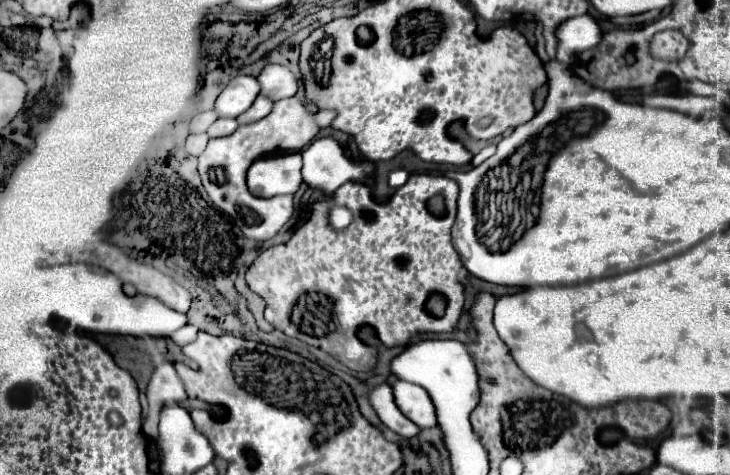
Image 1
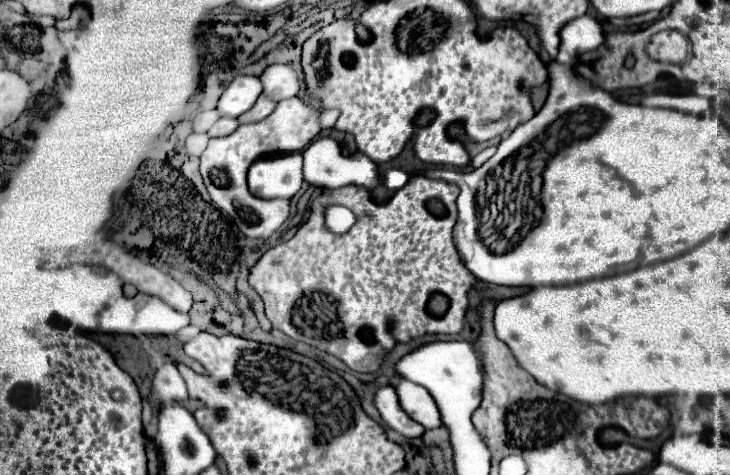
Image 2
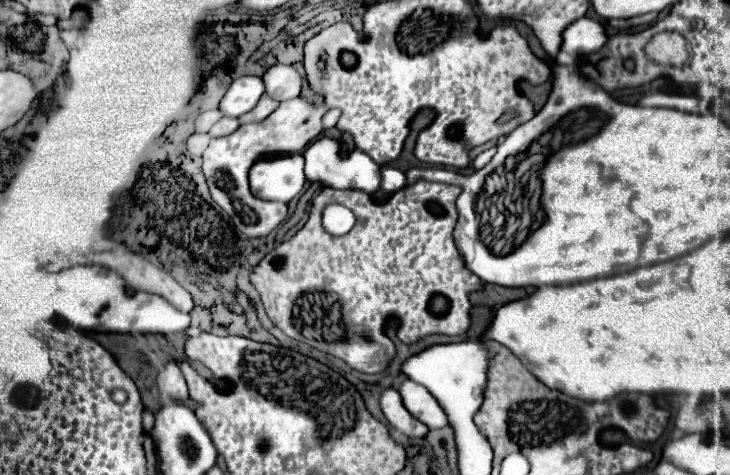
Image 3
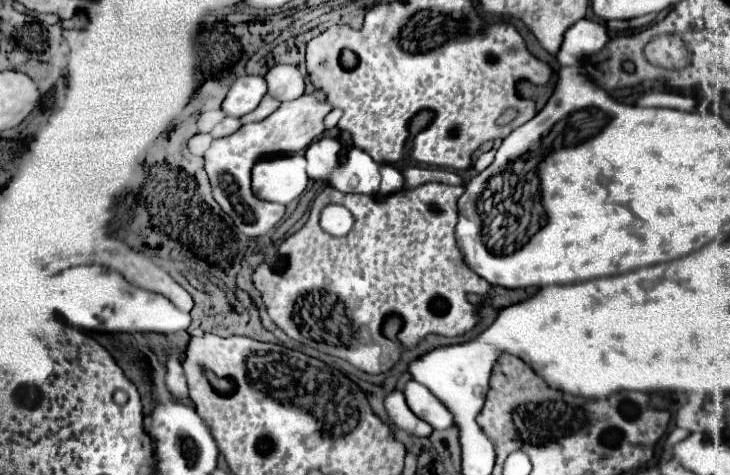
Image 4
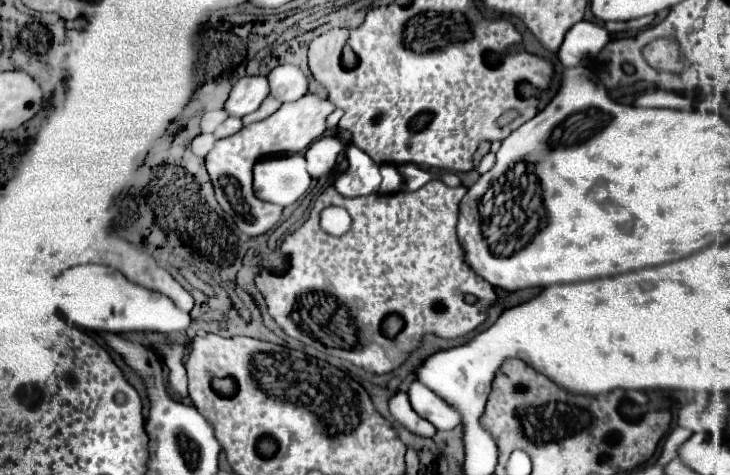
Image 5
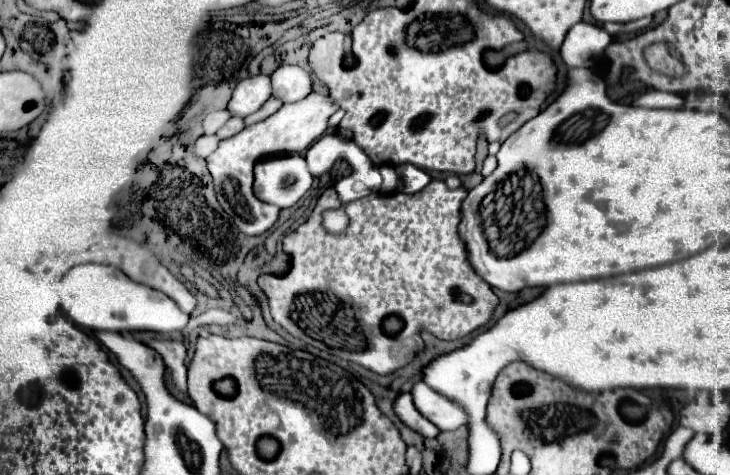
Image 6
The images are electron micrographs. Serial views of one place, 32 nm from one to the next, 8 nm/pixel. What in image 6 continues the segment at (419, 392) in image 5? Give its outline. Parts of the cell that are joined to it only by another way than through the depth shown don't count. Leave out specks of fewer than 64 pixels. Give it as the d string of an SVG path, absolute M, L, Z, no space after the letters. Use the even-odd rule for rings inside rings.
M424 382L412 386L412 400L416 410L430 422L434 422L434 426L438 426L440 430L456 430L466 424L464 412L456 404L448 402L448 398L436 394Z

